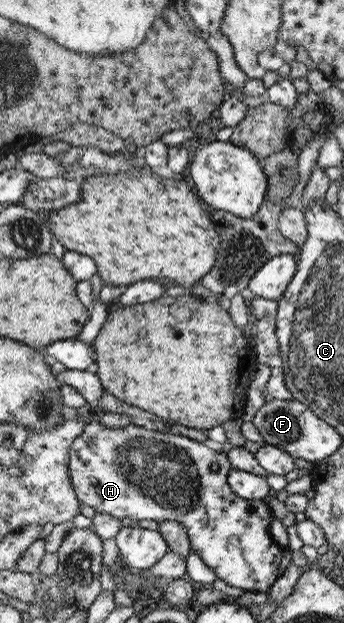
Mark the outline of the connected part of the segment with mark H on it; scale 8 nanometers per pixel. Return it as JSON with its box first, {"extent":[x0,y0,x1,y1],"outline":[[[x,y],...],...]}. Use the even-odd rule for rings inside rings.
{"extent":[67,412,283,593],"outline":[[[95,412],[84,421],[84,430],[69,446],[67,462],[69,481],[79,501],[128,525],[137,525],[141,519],[153,519],[157,523],[176,521],[186,529],[190,550],[197,553],[216,579],[243,592],[265,593],[271,588],[281,575],[279,562],[283,554],[283,547],[275,544],[269,535],[273,515],[264,500],[241,499],[229,489],[226,475],[231,466],[223,453],[159,428],[147,430],[132,423],[123,428],[105,428],[99,424]],[[211,463],[217,463],[217,471],[209,470]]]}

